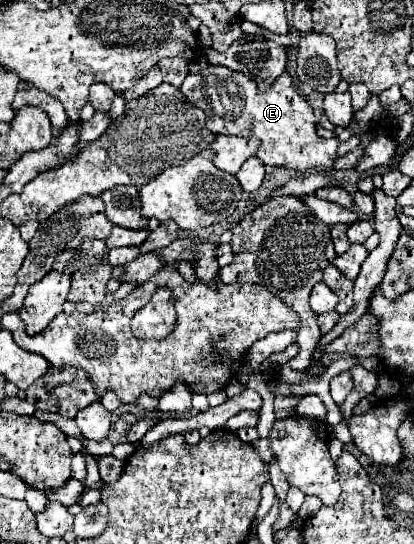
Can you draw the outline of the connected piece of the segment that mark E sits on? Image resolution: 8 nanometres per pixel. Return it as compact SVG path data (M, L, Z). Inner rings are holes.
M207 66L197 74L189 74L181 86L185 98L207 114L207 130L215 134L233 134L251 138L257 136L261 146L257 158L267 166L287 166L299 172L319 170L331 172L337 160L339 140L319 138L315 132L313 108L293 86L289 72L283 72L267 92L257 90L257 78L229 70L225 66Z

